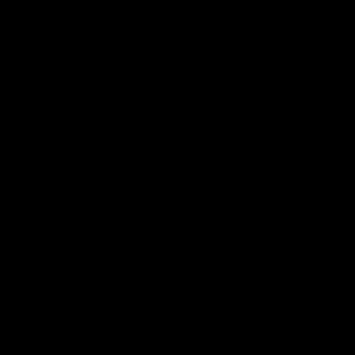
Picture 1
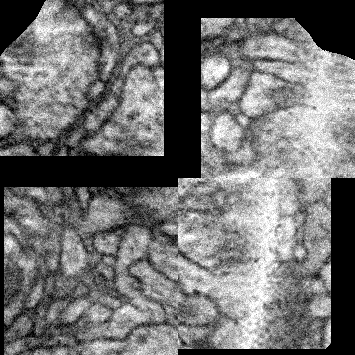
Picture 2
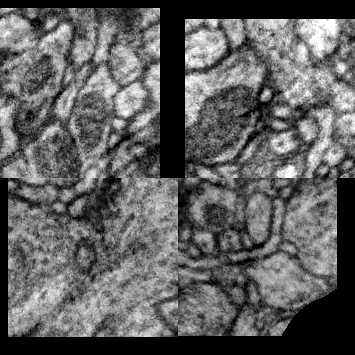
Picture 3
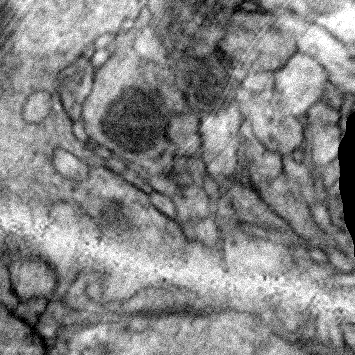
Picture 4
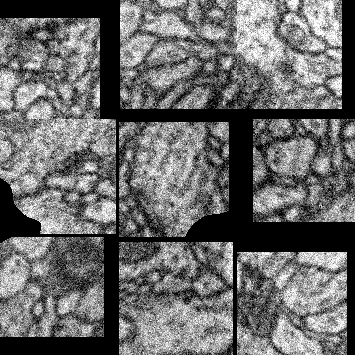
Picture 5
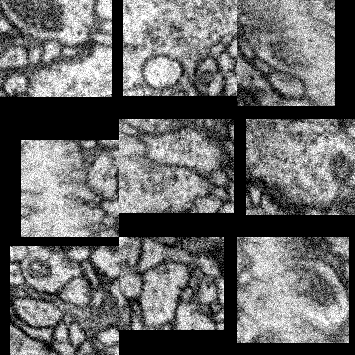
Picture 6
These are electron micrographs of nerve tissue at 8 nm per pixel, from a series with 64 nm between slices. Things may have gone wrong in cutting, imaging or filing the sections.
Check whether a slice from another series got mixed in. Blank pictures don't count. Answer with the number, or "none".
none

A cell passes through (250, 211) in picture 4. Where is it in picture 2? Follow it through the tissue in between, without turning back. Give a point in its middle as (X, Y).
(72, 311)

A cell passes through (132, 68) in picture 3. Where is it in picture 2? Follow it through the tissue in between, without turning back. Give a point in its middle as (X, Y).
(105, 242)

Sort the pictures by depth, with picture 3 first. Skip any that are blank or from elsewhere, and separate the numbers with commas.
3, 6, 4, 5, 2

